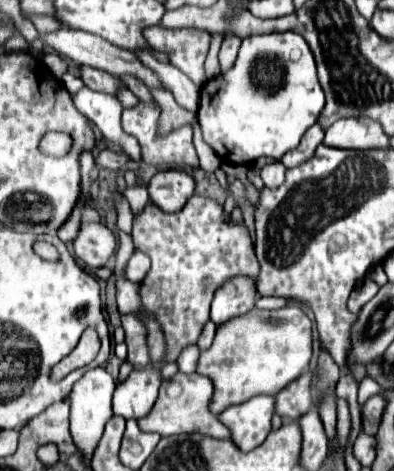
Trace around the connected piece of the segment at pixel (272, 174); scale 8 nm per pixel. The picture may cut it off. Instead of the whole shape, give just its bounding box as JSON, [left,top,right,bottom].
[262,162,286,188]

